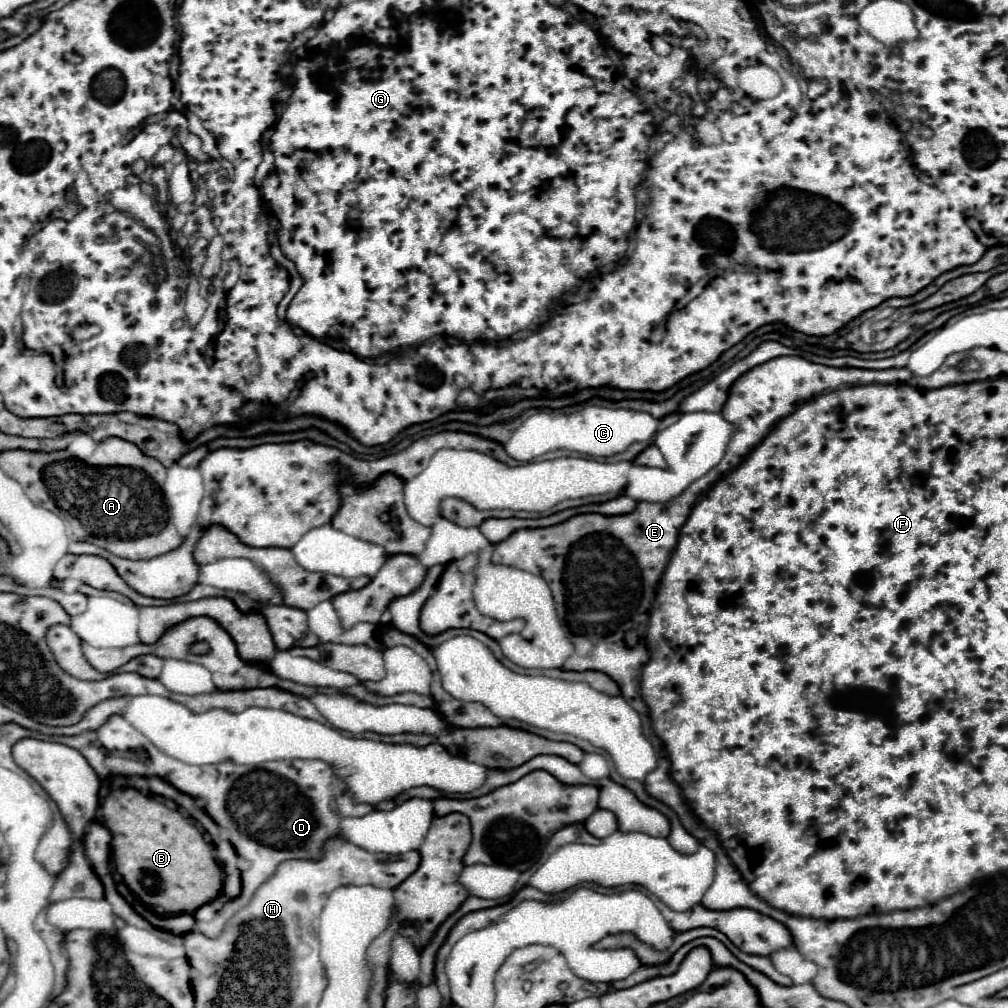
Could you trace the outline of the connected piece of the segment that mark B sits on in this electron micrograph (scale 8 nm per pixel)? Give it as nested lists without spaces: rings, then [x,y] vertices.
[[[111,789],[101,805],[101,811],[105,815],[105,827],[113,835],[113,861],[119,875],[127,887],[151,909],[157,909],[163,915],[195,913],[199,907],[215,901],[221,895],[223,869],[215,861],[213,849],[205,843],[203,835],[179,811],[171,811],[159,799],[145,797],[135,789]]]

